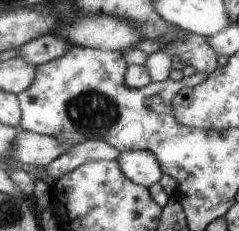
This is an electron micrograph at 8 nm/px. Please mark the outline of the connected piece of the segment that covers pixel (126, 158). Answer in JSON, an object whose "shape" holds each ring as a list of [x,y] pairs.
{"shape":[[[149,150],[123,151],[116,160],[131,182],[149,188],[163,177],[161,164]]]}

